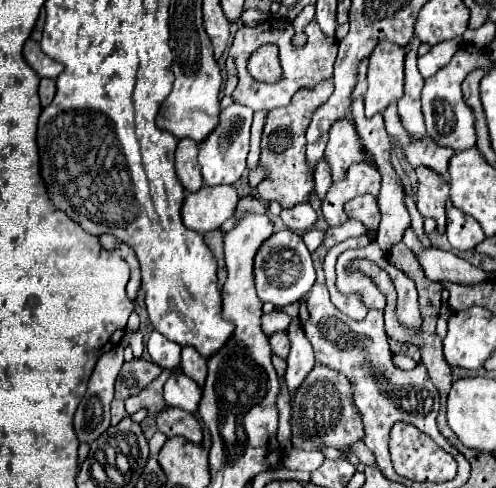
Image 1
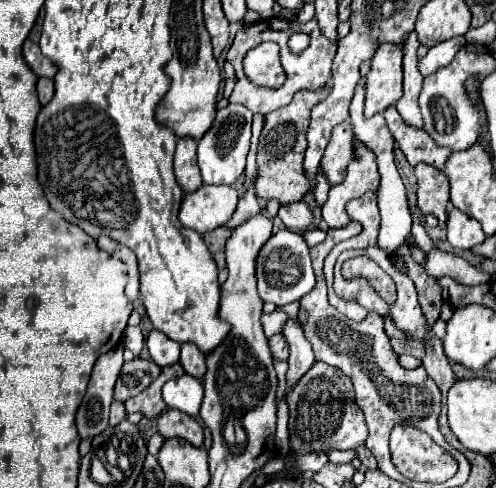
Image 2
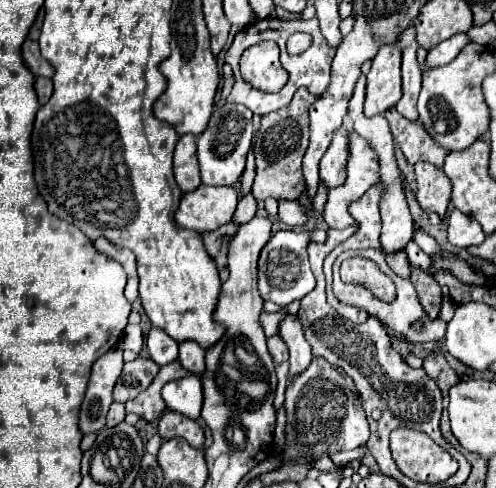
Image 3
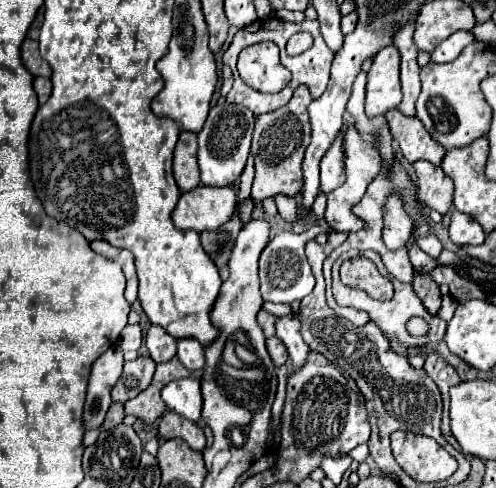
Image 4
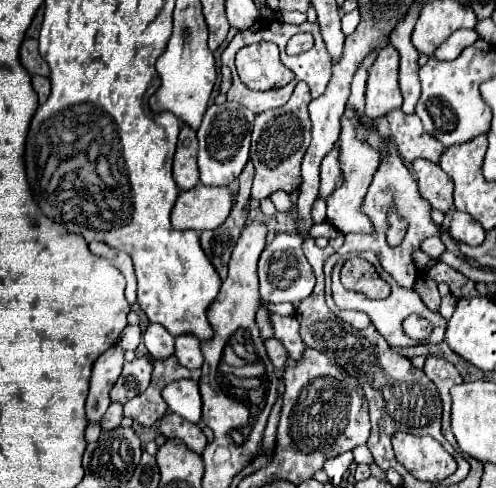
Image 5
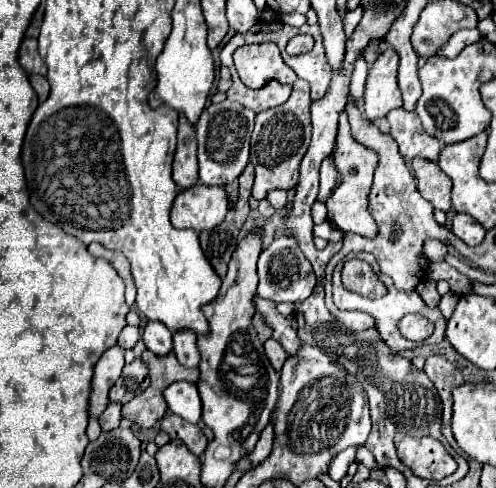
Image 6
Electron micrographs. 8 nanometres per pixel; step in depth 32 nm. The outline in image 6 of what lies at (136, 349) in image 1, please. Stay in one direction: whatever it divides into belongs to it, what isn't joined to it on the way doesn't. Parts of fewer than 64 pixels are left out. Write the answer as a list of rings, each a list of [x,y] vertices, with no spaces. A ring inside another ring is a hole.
[[[126,326],[122,332],[120,332],[120,338],[118,338],[118,346],[122,346],[124,350],[130,350],[136,346],[140,338],[140,328],[138,326]]]

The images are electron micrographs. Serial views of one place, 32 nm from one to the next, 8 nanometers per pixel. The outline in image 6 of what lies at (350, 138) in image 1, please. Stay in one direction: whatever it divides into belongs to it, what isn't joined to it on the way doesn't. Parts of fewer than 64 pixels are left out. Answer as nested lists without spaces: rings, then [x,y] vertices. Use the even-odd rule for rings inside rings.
[[[328,156],[324,162],[322,162],[322,168],[320,168],[320,194],[318,194],[318,200],[320,202],[326,202],[328,196],[334,192],[334,188],[340,184],[340,174],[334,166],[334,158]]]

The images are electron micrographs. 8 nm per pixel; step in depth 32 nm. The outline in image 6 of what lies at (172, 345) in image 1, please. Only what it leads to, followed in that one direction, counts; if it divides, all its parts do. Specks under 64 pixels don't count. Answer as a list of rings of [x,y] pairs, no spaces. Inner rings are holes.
[[[148,322],[142,332],[142,340],[156,356],[166,356],[172,352],[172,332],[168,332],[168,328],[160,322]]]

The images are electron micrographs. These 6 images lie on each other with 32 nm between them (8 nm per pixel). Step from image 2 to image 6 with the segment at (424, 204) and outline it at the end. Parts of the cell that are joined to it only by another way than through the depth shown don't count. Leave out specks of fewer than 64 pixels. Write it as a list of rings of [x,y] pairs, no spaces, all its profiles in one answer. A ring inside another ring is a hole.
[[[416,158],[412,160],[412,170],[418,182],[418,192],[438,210],[448,212],[452,208],[450,200],[450,190],[452,190],[452,180],[438,168],[436,162]]]

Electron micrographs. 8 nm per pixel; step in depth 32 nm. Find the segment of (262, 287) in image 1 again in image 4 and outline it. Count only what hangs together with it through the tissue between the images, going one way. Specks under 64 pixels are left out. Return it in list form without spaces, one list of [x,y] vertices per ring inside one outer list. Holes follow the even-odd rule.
[[[312,226],[300,234],[278,232],[268,242],[268,246],[262,250],[262,256],[260,256],[260,294],[264,300],[278,302],[278,304],[292,304],[294,300],[302,300],[312,292],[314,276],[304,254],[304,246],[318,232],[322,232],[320,226]]]

